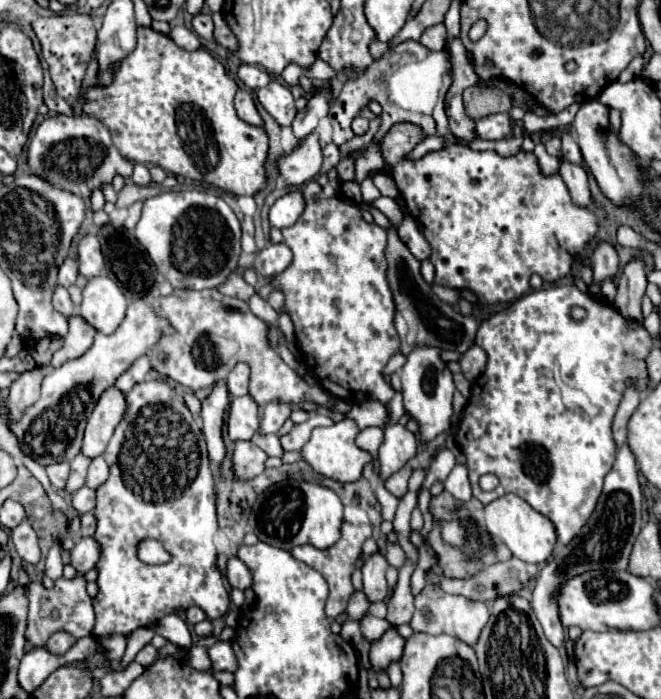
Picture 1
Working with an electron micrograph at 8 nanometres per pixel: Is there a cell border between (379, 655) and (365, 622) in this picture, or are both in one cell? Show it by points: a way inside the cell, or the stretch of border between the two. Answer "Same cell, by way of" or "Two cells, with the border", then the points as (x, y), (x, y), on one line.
Two cells, with the border (370, 642), (380, 640), (380, 637), (383, 637), (383, 634), (391, 626)

